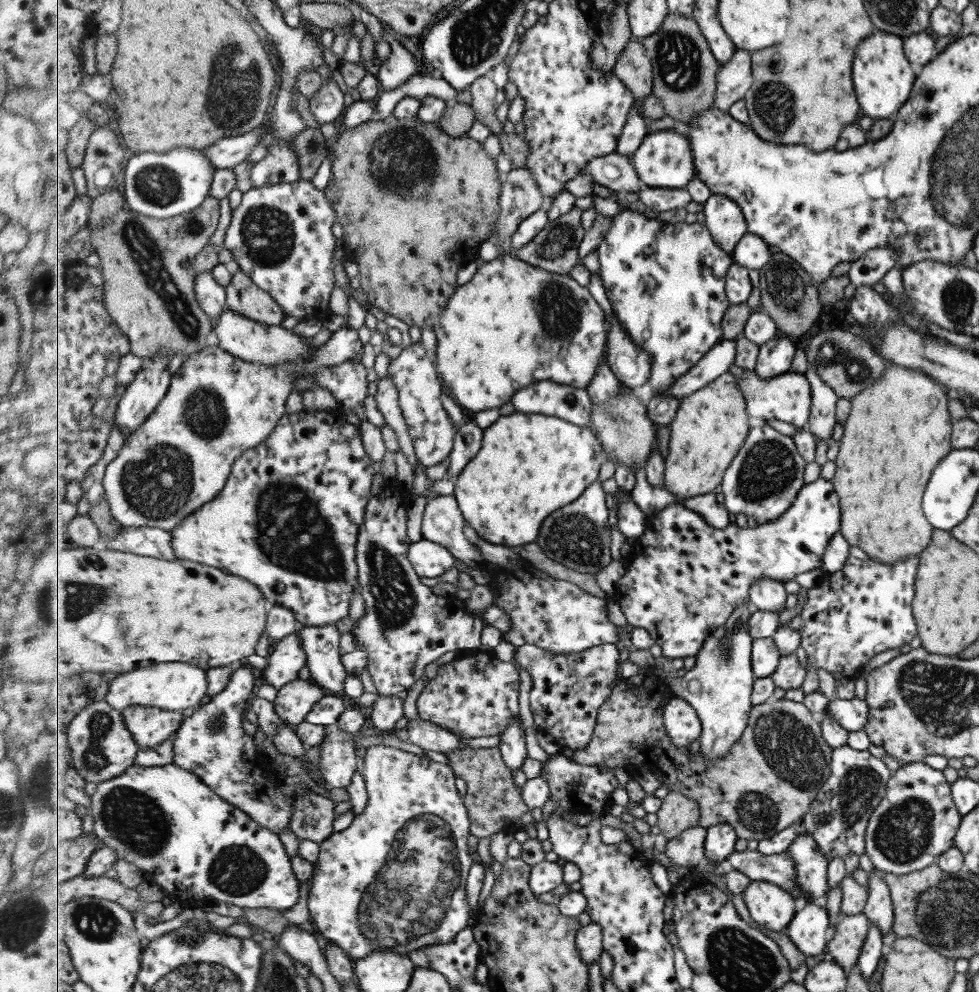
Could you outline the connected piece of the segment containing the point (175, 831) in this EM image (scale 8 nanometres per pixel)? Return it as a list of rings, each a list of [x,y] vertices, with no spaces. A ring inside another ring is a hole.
[[[135,764],[127,769],[125,774],[111,778],[105,782],[99,783],[91,789],[92,808],[86,814],[88,818],[89,827],[93,830],[94,834],[98,837],[102,845],[111,846],[117,850],[119,859],[126,860],[134,864],[142,872],[145,879],[155,881],[157,885],[163,890],[163,894],[169,899],[174,898],[197,898],[197,900],[220,900],[233,906],[243,908],[275,908],[282,913],[291,910],[301,900],[300,889],[302,888],[298,876],[294,872],[292,856],[285,852],[285,844],[281,842],[279,834],[265,826],[261,826],[259,822],[251,818],[247,812],[239,810],[239,808],[226,799],[221,798],[210,786],[199,778],[192,771],[185,770],[177,764],[169,764],[167,766],[139,766]]]

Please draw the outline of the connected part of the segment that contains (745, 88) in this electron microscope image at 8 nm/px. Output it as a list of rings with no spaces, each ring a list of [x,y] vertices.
[[[739,49],[736,56],[717,74],[717,96],[714,106],[727,113],[738,100],[743,99],[753,84],[752,54]]]

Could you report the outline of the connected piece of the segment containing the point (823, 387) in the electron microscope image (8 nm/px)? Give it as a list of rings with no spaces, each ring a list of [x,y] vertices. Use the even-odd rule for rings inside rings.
[[[809,366],[809,370],[805,375],[810,379],[814,392],[809,426],[811,427],[811,432],[815,435],[815,442],[821,441],[821,439],[826,441],[831,438],[831,432],[833,432],[836,422],[834,416],[838,398],[833,389],[827,383],[823,383],[821,377],[815,373],[815,367]]]

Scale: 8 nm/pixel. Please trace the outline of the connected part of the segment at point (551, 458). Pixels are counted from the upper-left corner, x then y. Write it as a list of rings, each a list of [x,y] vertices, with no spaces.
[[[511,414],[499,418],[485,430],[481,452],[455,478],[454,498],[462,510],[467,527],[481,539],[501,546],[523,546],[535,542],[541,534],[543,520],[555,510],[573,504],[599,478],[605,458],[603,441],[589,427],[577,426],[563,418],[546,414]]]

